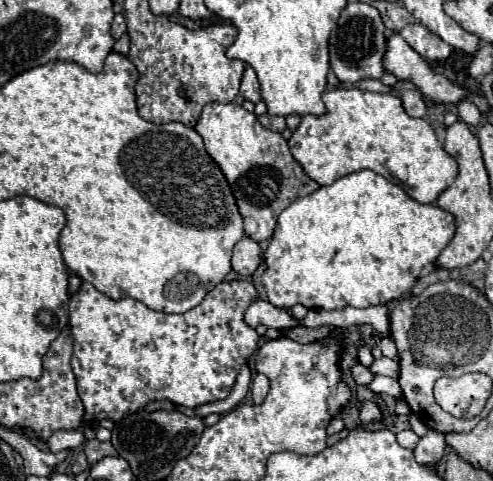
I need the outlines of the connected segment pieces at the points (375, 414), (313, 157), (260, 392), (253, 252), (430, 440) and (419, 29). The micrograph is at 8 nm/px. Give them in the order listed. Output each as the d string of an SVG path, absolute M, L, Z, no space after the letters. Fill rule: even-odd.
M364 401L362 407L360 407L360 421L362 423L370 423L370 421L378 421L382 415L380 415L380 409L374 401Z
M330 89L322 95L328 113L324 117L304 115L300 127L290 137L288 145L294 159L302 165L306 175L320 185L332 185L336 179L370 169L384 175L388 181L402 185L408 195L412 195L420 203L434 203L438 195L448 189L458 177L458 163L456 159L444 151L444 145L436 139L434 129L426 119L406 115L400 97L390 93L370 93L362 89Z
M256 373L254 381L252 381L252 397L254 397L254 403L256 403L256 405L260 405L260 403L264 401L268 389L270 389L268 377L266 377L264 373Z
M244 235L234 247L232 269L242 277L250 277L258 269L260 261L262 261L262 247L254 239Z
M430 429L430 431L420 439L420 443L418 443L416 449L414 449L416 461L418 461L418 463L432 463L432 465L436 465L436 463L440 461L440 457L444 455L444 447L446 447L444 435Z
M406 25L400 35L406 39L406 43L420 53L426 61L444 61L450 57L452 47L444 43L440 37L434 37L424 25Z

